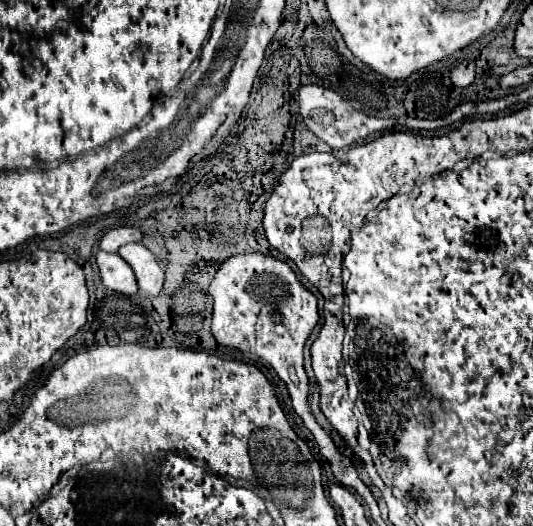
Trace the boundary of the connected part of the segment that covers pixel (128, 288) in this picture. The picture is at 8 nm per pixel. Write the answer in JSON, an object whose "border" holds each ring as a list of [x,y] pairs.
{"border":[[[97,253],[97,267],[101,281],[107,289],[121,293],[121,295],[135,295],[137,283],[131,267],[127,267],[127,261],[117,253]]]}

